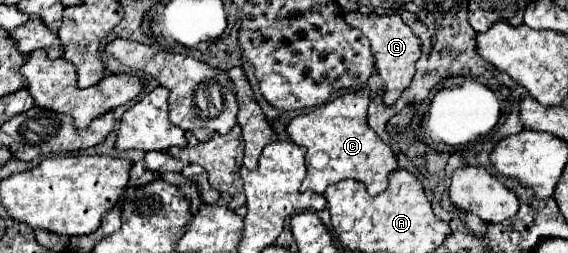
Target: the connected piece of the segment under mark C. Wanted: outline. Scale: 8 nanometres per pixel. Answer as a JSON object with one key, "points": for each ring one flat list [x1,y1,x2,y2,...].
{"points":[[360,89,354,93,346,93,320,105,318,109,294,117,286,133,288,137,306,147,306,167,308,175,302,181,300,191,312,189,316,193,324,193,328,185,334,185,342,179,356,179,366,183,370,195,376,195,388,187,388,175,398,167,398,159,394,151,370,129,368,117,368,101,370,89]]}

